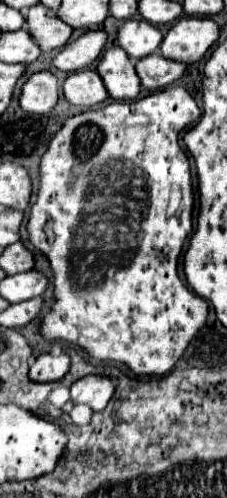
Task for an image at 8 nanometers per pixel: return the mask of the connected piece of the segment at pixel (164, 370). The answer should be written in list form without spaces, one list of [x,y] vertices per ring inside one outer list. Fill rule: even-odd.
[[[168,86],[164,90],[152,92],[146,98],[140,98],[134,102],[110,102],[102,108],[90,108],[86,112],[80,112],[80,114],[68,118],[62,124],[62,128],[54,134],[52,142],[48,144],[48,150],[44,152],[44,158],[40,160],[40,188],[36,194],[36,202],[32,204],[32,210],[30,210],[30,220],[26,224],[30,244],[48,258],[48,262],[52,266],[52,274],[54,274],[54,304],[52,304],[50,312],[46,312],[44,320],[38,324],[38,332],[42,334],[44,340],[48,340],[48,342],[64,340],[72,346],[80,346],[90,358],[94,358],[98,362],[108,362],[108,360],[122,362],[138,378],[144,378],[144,376],[162,378],[174,368],[174,364],[180,360],[180,356],[188,348],[190,340],[206,324],[208,302],[202,300],[200,296],[196,296],[194,292],[190,292],[178,276],[178,256],[184,248],[182,244],[186,242],[188,234],[192,232],[192,208],[194,208],[190,164],[188,164],[188,156],[184,154],[184,150],[178,144],[178,136],[186,126],[190,126],[198,118],[200,118],[200,110],[198,110],[194,98],[188,94],[188,90],[182,86]],[[90,132],[102,134],[98,138],[98,142],[94,142],[94,138],[90,138]]]

